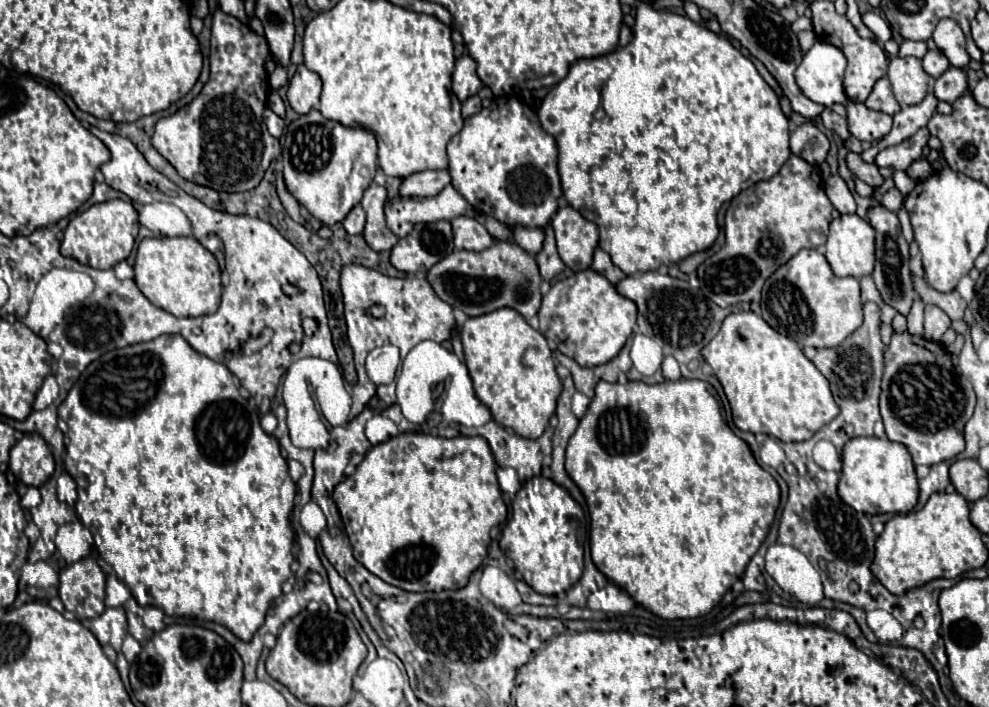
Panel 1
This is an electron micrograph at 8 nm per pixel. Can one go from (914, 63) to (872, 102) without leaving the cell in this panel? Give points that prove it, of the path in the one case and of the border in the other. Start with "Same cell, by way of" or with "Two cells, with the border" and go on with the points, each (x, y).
Two cells, with the border (886, 76), (887, 79), (890, 81), (892, 92), (894, 93), (896, 100), (901, 104), (901, 106)

